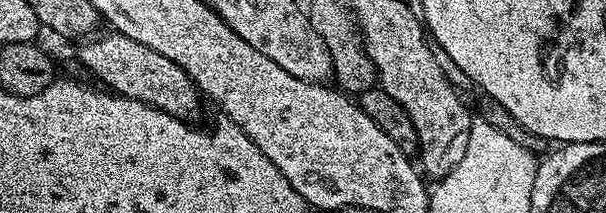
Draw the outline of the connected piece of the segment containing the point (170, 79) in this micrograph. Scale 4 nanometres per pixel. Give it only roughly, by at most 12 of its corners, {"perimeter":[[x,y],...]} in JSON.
{"perimeter":[[119,33],[81,42],[107,90],[185,121],[202,95],[170,57]]}

